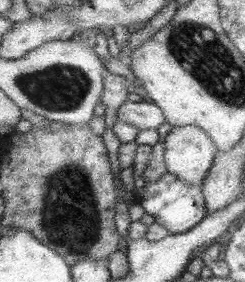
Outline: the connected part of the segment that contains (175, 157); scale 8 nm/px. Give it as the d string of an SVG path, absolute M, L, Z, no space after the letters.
M198 126L174 127L164 144L167 174L202 187L219 154L210 136Z

